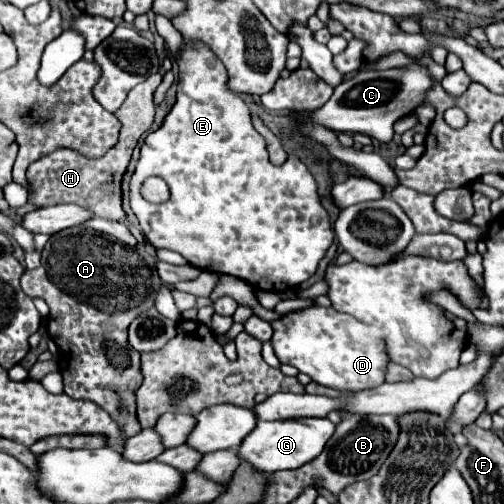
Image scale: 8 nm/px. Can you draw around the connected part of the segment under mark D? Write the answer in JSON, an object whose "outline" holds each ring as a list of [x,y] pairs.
{"outline":[[[307,307],[299,311],[285,313],[281,319],[271,321],[273,327],[273,351],[281,363],[297,367],[301,373],[309,375],[315,383],[337,389],[337,391],[363,391],[373,389],[385,381],[385,371],[389,365],[389,355],[385,351],[383,333],[377,327],[365,325],[347,313],[339,313],[333,307]]]}

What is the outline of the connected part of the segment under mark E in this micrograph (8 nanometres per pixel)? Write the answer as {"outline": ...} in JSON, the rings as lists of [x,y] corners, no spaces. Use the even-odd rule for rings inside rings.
{"outline":[[[183,41],[181,45],[181,51],[175,59],[177,63],[177,103],[173,105],[173,109],[169,111],[169,115],[165,117],[163,125],[149,133],[141,145],[141,155],[139,155],[139,161],[137,161],[137,167],[131,175],[131,185],[129,185],[129,201],[131,201],[131,209],[135,213],[135,217],[139,219],[139,225],[143,229],[143,235],[145,239],[155,247],[155,249],[169,249],[169,251],[175,251],[179,255],[183,255],[193,267],[199,267],[203,271],[213,271],[213,273],[221,273],[221,275],[233,275],[233,277],[239,277],[243,281],[247,281],[253,289],[259,289],[259,291],[275,291],[275,293],[285,293],[285,291],[291,291],[295,287],[299,287],[303,281],[307,281],[315,271],[317,271],[317,265],[319,261],[325,257],[327,249],[331,247],[333,239],[335,239],[335,233],[333,233],[333,227],[331,227],[331,221],[329,221],[329,213],[325,211],[325,207],[321,205],[321,199],[319,199],[319,193],[317,193],[317,181],[313,179],[313,175],[309,173],[309,169],[305,167],[305,163],[295,157],[293,153],[287,157],[287,161],[281,165],[281,167],[275,167],[271,165],[269,157],[267,157],[267,145],[265,145],[265,139],[255,131],[253,123],[251,123],[251,115],[249,115],[249,107],[247,103],[237,95],[233,93],[229,87],[227,87],[227,69],[223,67],[223,63],[215,57],[215,53],[211,53],[211,49],[197,41],[197,43],[189,43],[189,41]],[[147,177],[161,177],[169,189],[171,189],[171,197],[167,203],[161,203],[161,205],[153,205],[149,201],[145,201],[139,193],[139,187],[141,183],[147,179]]]}

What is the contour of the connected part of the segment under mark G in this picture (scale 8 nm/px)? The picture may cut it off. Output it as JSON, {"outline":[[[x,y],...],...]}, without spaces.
{"outline":[[[287,419],[287,421],[259,421],[251,435],[239,447],[239,457],[249,461],[255,469],[265,473],[275,473],[281,469],[297,469],[313,461],[325,447],[325,443],[335,433],[335,425],[323,419]]]}

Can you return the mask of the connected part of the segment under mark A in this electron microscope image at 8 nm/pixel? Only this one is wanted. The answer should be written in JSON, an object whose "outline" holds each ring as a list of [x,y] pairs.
{"outline":[[[71,227],[49,237],[43,249],[41,265],[33,271],[23,273],[21,289],[25,291],[25,295],[39,297],[49,305],[47,333],[61,349],[59,371],[63,375],[65,393],[73,399],[89,399],[97,403],[119,423],[123,435],[137,435],[141,427],[135,415],[135,391],[139,389],[143,377],[139,371],[139,353],[133,351],[127,343],[127,327],[137,315],[155,305],[155,297],[161,289],[161,279],[157,275],[157,259],[145,249],[143,243],[129,247],[113,235],[89,227]]]}

